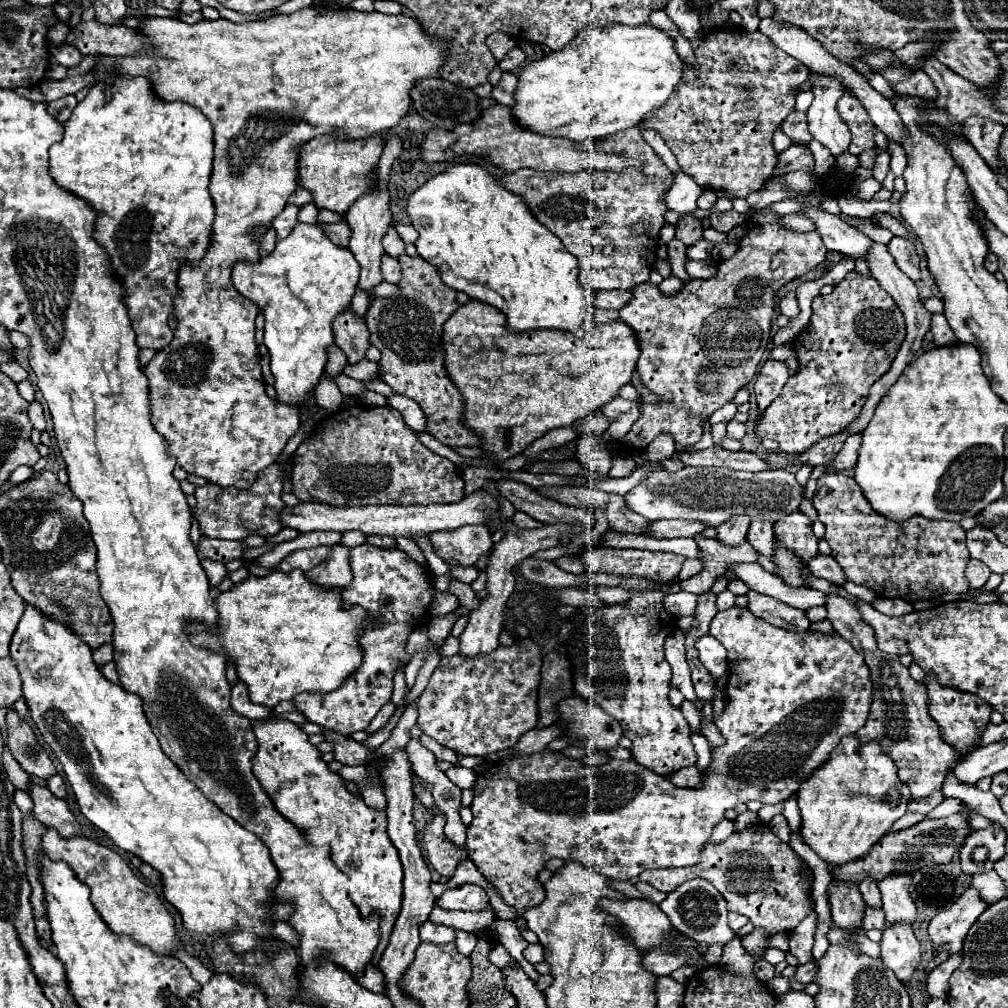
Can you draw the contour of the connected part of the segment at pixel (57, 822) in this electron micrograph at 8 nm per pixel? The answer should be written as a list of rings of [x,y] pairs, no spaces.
[[[31,784],[27,792],[33,800],[33,814],[41,824],[45,824],[47,828],[55,828],[65,838],[79,834],[81,826],[65,800],[53,796],[45,786],[37,784]]]

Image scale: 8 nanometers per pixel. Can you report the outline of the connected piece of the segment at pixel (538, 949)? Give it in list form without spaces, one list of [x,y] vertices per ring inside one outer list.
[[[537,942],[537,944],[529,944],[525,950],[523,950],[523,956],[527,962],[531,964],[537,964],[537,962],[543,962],[543,946]]]

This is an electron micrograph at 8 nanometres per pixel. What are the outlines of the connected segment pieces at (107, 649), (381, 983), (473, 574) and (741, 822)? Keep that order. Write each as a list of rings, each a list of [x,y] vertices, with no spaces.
[[[103,644],[101,648],[97,648],[93,652],[93,662],[97,664],[97,668],[101,668],[103,664],[107,664],[111,660],[113,660],[113,646],[111,644]]]
[[[368,964],[365,968],[365,972],[362,977],[357,979],[358,983],[371,990],[371,992],[381,992],[383,994],[383,988],[385,988],[385,976],[379,972],[379,968],[375,968],[373,964]]]
[[[451,566],[451,574],[463,582],[463,584],[471,584],[475,578],[477,578],[477,568],[471,566],[471,568],[457,568],[457,566]]]
[[[743,812],[743,814],[739,814],[737,816],[737,820],[735,820],[735,830],[743,830],[743,828],[747,828],[747,826],[755,826],[759,820],[757,820],[757,812]]]

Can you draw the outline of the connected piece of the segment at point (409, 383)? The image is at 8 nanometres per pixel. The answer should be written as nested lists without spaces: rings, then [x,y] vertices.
[[[399,256],[399,264],[401,264],[401,280],[397,282],[401,294],[397,296],[389,296],[389,298],[373,298],[365,316],[367,328],[371,332],[371,344],[381,352],[381,360],[379,360],[379,378],[391,386],[393,392],[403,394],[411,400],[415,400],[419,404],[419,408],[423,410],[425,418],[427,418],[427,432],[431,436],[435,436],[439,442],[447,444],[447,446],[477,446],[477,442],[481,442],[473,432],[469,432],[463,422],[463,398],[461,392],[455,388],[455,384],[451,382],[451,378],[445,372],[443,366],[443,344],[441,344],[441,334],[443,334],[443,324],[447,322],[447,318],[459,308],[457,300],[455,300],[455,290],[445,286],[439,278],[439,274],[433,270],[431,264],[427,264],[421,256]]]

